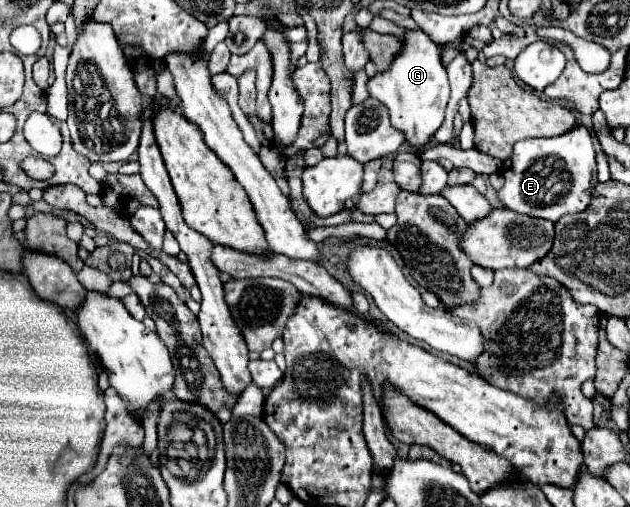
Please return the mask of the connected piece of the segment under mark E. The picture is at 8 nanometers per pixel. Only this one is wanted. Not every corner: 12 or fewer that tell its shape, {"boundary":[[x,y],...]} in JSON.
{"boundary":[[584,125],[524,139],[502,165],[506,209],[556,223],[590,205]]}

